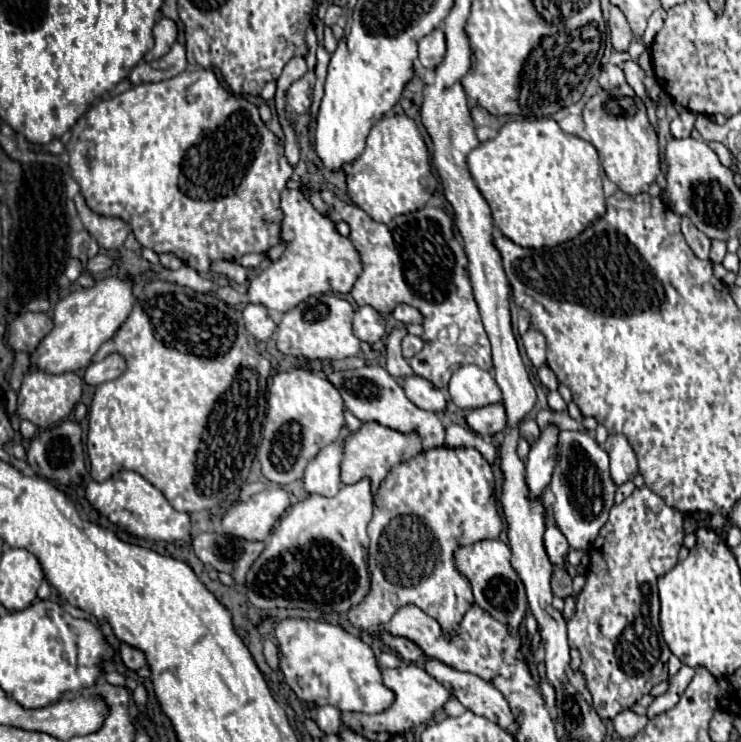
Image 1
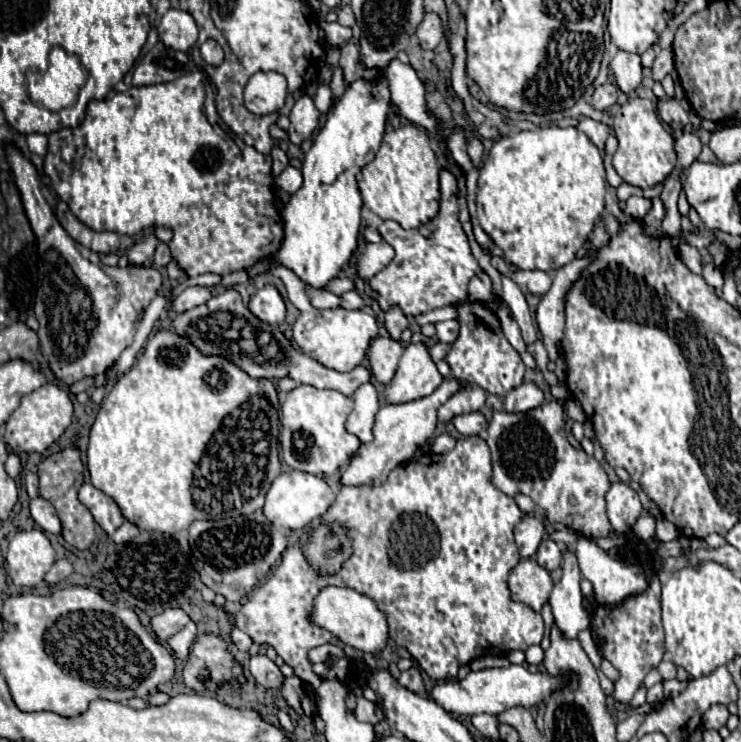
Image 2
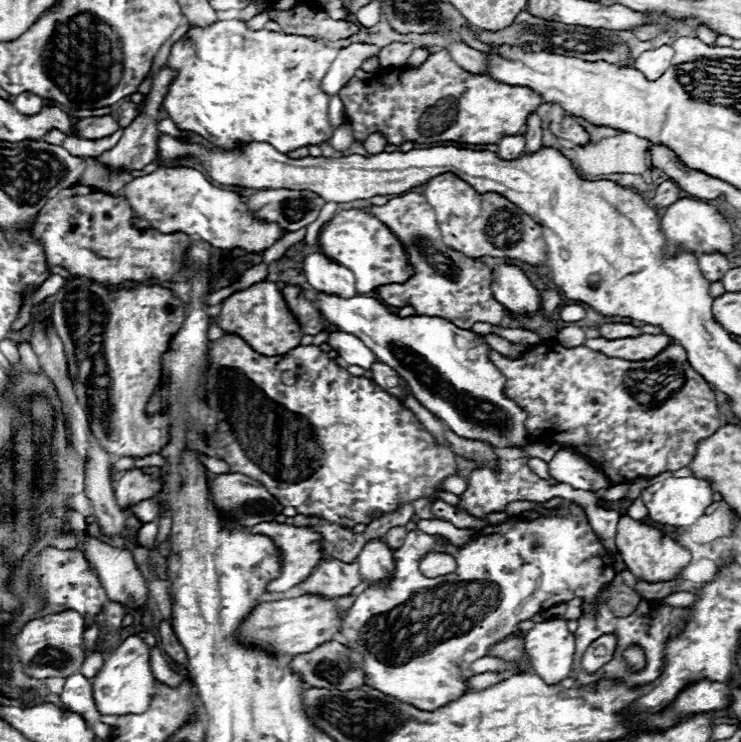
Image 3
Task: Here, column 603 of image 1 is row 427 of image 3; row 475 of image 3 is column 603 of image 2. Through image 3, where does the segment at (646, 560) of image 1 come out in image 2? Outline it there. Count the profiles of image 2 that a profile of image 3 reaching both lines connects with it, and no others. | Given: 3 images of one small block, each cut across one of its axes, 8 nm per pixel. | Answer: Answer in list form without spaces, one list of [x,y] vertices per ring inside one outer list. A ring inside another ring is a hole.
[[[654,574],[648,588],[638,596],[628,596],[622,604],[616,606],[596,606],[592,610],[592,638],[596,642],[600,658],[606,658],[620,674],[614,682],[614,698],[622,704],[628,704],[636,690],[642,686],[646,674],[652,668],[658,668],[666,652],[664,646],[664,628],[660,620],[660,580]]]

